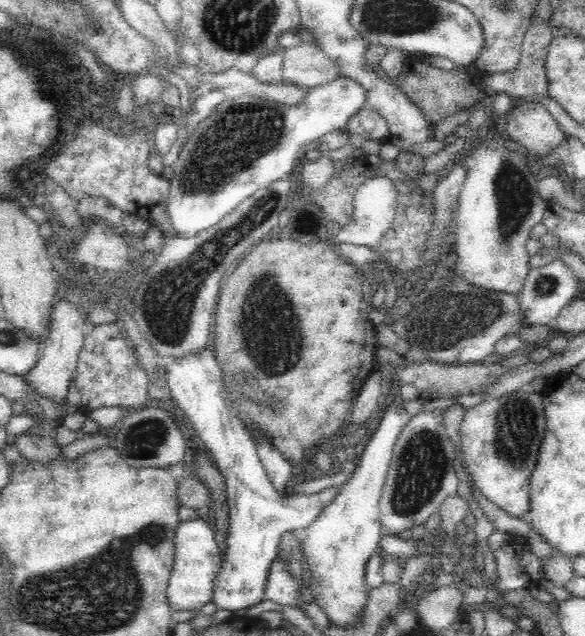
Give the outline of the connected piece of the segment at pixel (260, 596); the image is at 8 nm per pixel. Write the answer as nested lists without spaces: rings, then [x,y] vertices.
[[[208,344],[204,349],[163,360],[166,381],[176,404],[185,412],[197,432],[200,446],[210,451],[217,469],[224,475],[227,504],[226,532],[220,550],[218,570],[212,580],[212,603],[218,609],[238,612],[266,600],[269,570],[276,558],[276,546],[286,530],[301,532],[308,528],[324,508],[337,498],[341,486],[320,492],[286,496],[278,495],[270,482],[254,444],[238,420],[226,394],[215,349]]]

